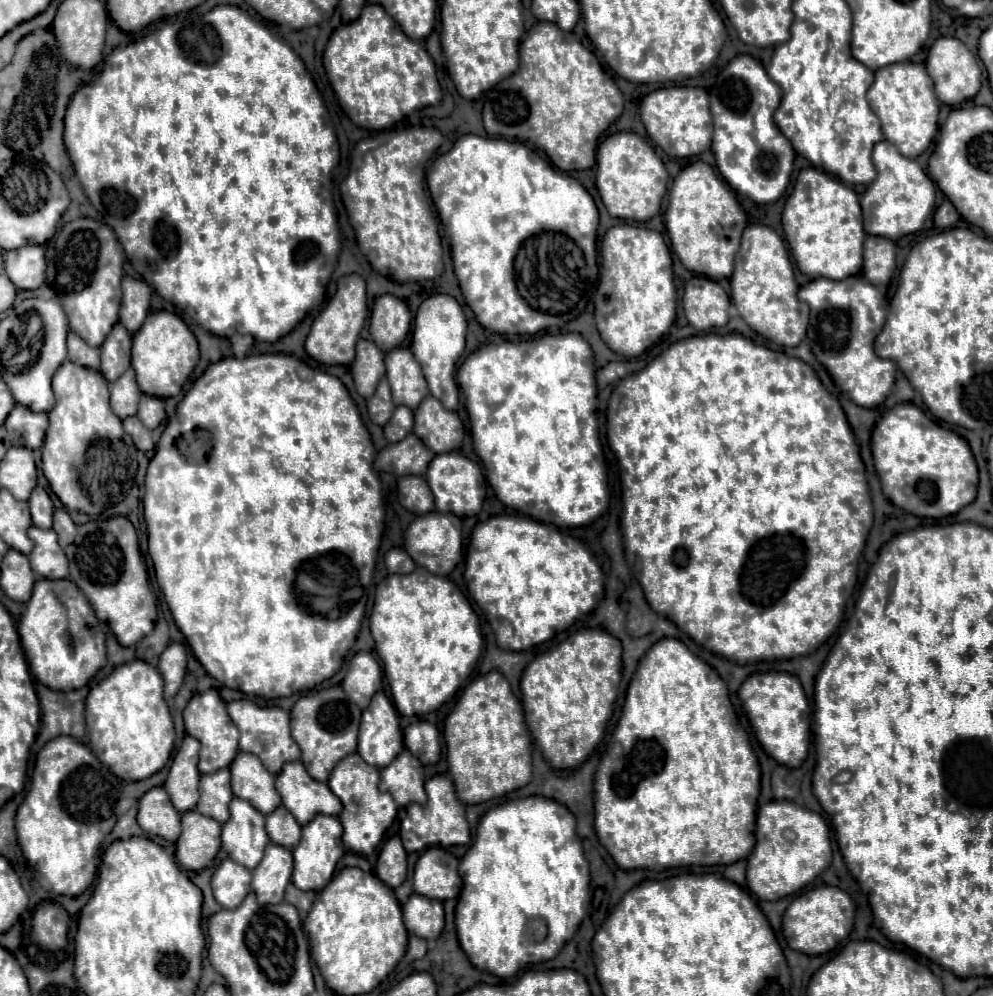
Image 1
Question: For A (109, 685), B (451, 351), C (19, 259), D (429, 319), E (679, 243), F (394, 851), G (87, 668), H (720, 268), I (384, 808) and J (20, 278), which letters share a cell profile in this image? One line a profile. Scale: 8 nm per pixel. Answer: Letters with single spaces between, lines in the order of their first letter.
A
B D
C J
E H
F
G
I

